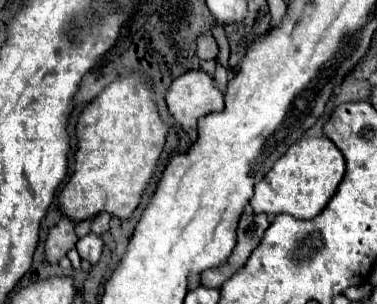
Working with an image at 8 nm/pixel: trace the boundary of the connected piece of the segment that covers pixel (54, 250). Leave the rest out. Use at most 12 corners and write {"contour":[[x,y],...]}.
{"contour":[[62,216],[50,228],[48,262],[56,264],[76,244],[74,220]]}

